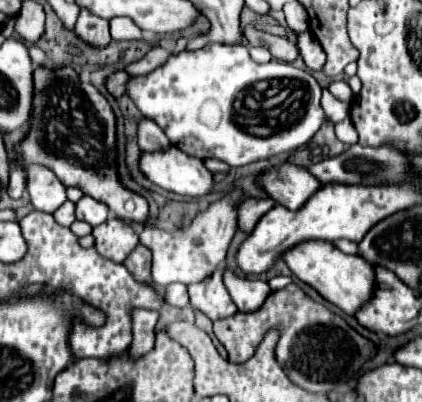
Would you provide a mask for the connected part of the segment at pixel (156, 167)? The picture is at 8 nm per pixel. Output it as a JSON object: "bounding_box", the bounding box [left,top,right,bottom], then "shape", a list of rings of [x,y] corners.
{"bounding_box":[141,147,215,197],"shape":[[[177,147],[159,153],[143,153],[141,171],[155,185],[185,197],[205,197],[213,193],[215,181],[201,159],[195,159]]]}

